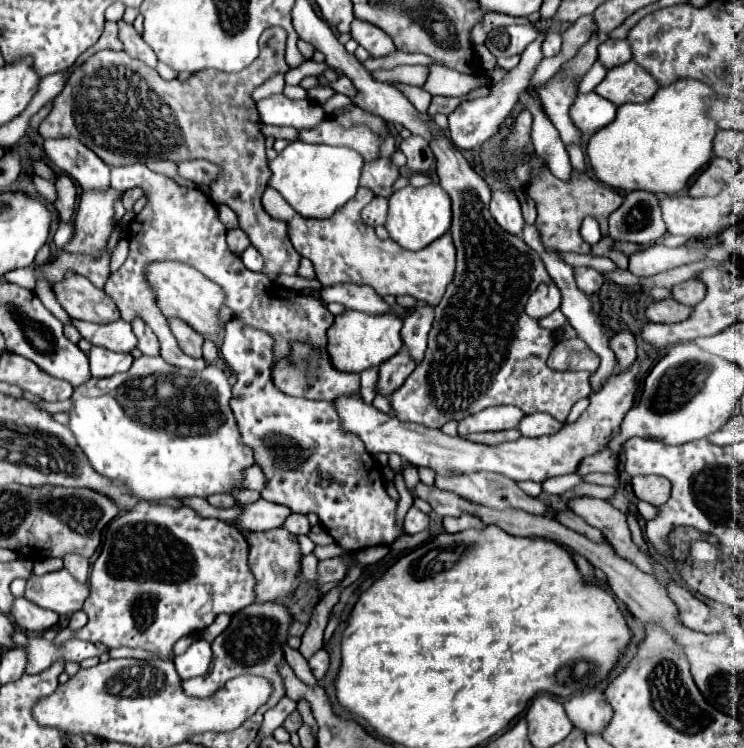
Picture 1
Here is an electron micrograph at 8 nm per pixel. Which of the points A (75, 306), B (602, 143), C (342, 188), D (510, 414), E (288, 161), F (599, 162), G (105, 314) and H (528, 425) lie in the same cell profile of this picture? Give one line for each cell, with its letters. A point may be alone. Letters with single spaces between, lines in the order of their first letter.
A G
B F
C E
D
H

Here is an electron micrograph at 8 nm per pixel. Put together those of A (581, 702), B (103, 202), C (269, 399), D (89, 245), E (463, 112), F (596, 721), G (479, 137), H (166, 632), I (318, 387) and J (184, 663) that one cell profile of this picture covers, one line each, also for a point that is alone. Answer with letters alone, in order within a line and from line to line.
A F
B D
C
E G
H
I
J

